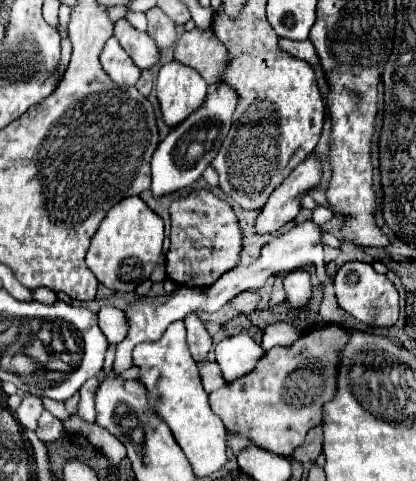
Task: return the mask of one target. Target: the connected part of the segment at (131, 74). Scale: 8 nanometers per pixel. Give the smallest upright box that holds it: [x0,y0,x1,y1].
[101,38,141,86]

